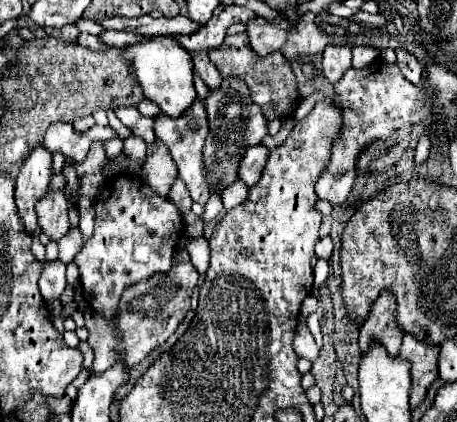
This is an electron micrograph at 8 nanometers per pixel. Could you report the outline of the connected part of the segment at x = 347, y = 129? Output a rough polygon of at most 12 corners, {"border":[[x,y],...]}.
{"border":[[380,58],[334,84],[342,132],[318,198],[346,201],[358,152],[430,118],[428,94]]}

